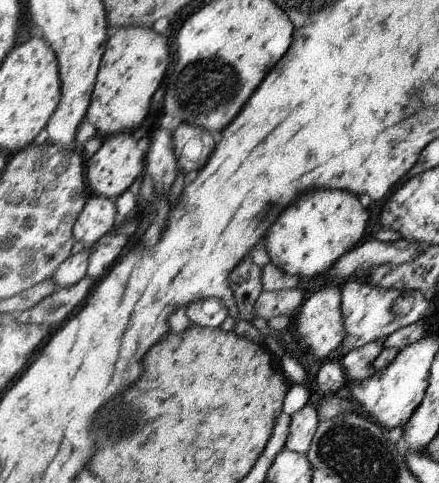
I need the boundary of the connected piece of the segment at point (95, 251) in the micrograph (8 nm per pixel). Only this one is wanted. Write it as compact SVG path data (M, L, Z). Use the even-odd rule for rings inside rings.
M107 233L101 241L90 248L87 276L102 278L106 270L116 262L116 258L122 254L126 244L128 244L128 237L124 234Z

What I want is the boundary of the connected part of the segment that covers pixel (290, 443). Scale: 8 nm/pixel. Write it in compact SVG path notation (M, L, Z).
M306 405L302 410L294 412L285 449L306 455L319 422L317 409L313 406Z

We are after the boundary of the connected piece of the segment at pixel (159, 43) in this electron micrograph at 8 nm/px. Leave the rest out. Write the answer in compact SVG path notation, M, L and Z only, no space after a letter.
M120 28L114 36L107 39L105 59L101 63L101 73L98 74L92 104L85 120L104 138L134 130L146 118L150 98L158 90L168 66L170 50L166 36L156 34L152 28Z

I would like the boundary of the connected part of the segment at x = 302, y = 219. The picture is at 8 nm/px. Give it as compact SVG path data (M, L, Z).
M310 190L306 198L298 198L298 202L294 202L294 206L290 206L286 214L282 214L278 226L270 230L270 238L266 238L264 244L271 264L292 276L315 278L324 275L324 272L336 265L346 253L357 248L356 244L360 244L366 226L368 226L368 212L364 210L364 206L358 202L354 194L342 190Z

